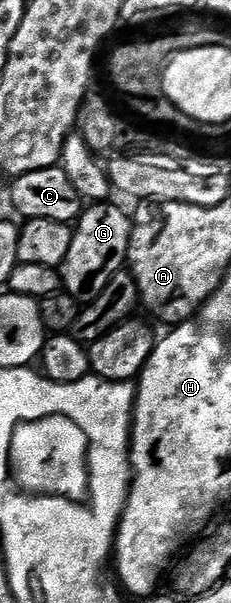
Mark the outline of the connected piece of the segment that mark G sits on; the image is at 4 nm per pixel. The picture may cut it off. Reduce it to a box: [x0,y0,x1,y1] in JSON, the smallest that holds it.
[59,200,133,304]

